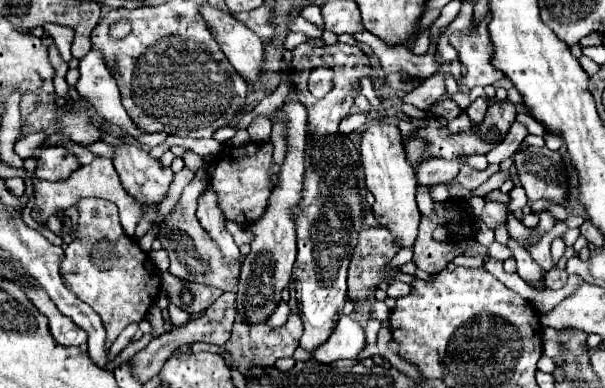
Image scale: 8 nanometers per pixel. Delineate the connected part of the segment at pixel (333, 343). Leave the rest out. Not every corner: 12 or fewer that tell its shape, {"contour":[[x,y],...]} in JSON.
{"contour":[[341,314],[315,360],[357,358],[365,346],[359,322]]}

